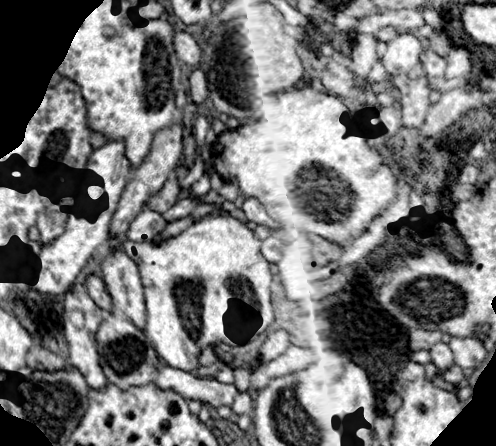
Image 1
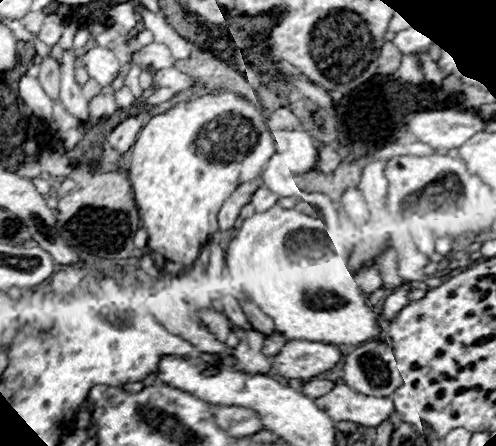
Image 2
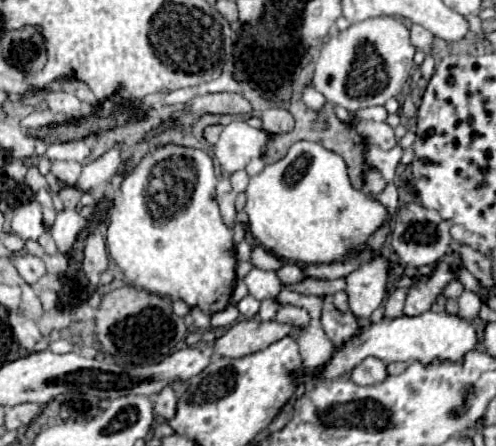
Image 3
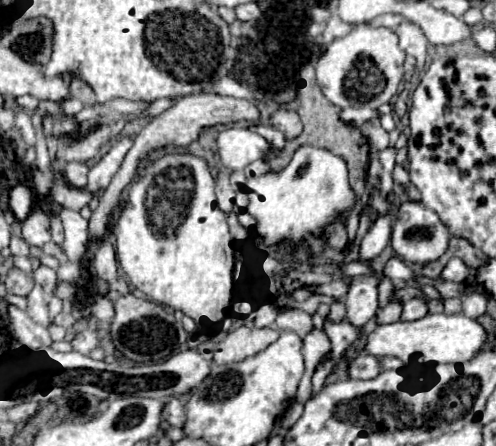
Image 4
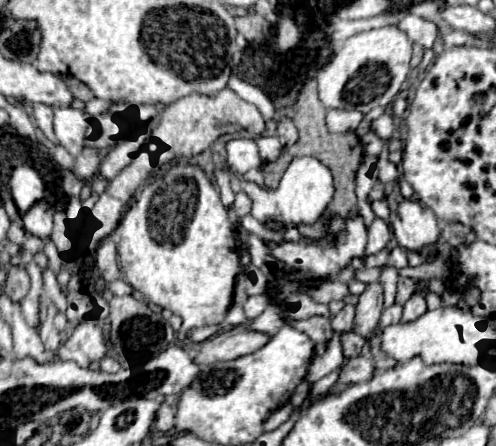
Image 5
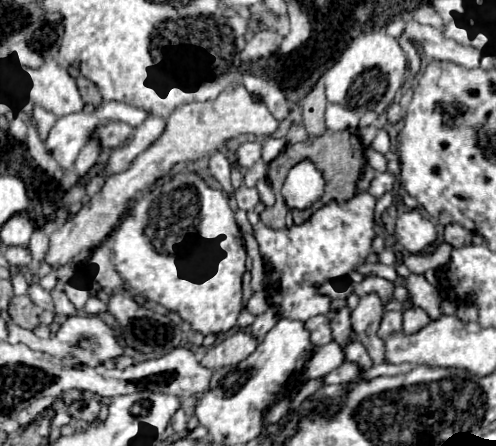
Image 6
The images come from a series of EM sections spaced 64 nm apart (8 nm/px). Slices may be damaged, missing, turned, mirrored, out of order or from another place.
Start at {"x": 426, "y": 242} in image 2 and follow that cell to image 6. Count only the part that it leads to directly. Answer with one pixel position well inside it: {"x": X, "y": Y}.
{"x": 338, "y": 119}

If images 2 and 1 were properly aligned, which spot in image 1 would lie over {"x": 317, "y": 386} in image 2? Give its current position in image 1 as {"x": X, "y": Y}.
{"x": 94, "y": 282}

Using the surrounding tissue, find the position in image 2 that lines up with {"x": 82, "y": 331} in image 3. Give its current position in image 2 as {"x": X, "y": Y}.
{"x": 67, "y": 188}

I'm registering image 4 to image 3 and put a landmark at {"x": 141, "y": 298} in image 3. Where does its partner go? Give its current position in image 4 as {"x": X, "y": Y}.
{"x": 146, "y": 303}

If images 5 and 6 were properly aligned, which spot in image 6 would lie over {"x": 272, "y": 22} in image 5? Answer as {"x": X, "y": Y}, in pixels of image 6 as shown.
{"x": 283, "y": 15}

